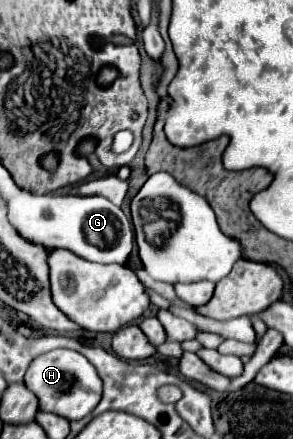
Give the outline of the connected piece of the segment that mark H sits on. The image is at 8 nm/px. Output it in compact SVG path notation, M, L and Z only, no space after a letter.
M55 349L45 355L35 357L25 373L25 385L39 399L39 409L45 413L55 413L69 421L87 417L95 405L101 401L101 377L95 367L77 351Z

